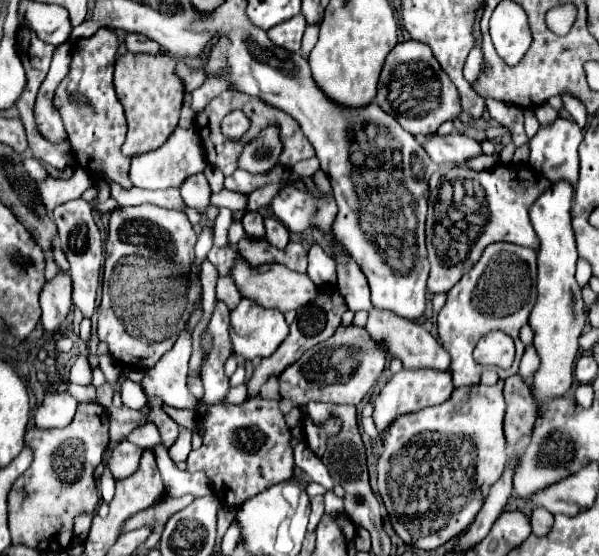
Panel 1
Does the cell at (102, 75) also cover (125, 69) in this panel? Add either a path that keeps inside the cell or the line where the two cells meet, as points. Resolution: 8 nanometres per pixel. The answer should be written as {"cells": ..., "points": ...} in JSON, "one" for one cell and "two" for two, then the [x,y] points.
{"cells":"two","points":[[119,56],[116,59],[113,82],[116,95],[124,108],[127,119],[127,135],[121,148],[122,153]]}

